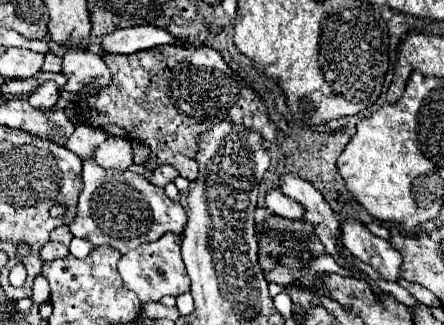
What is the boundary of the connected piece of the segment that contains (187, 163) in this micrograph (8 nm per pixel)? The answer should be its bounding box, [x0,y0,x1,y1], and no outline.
[53,45,277,181]

